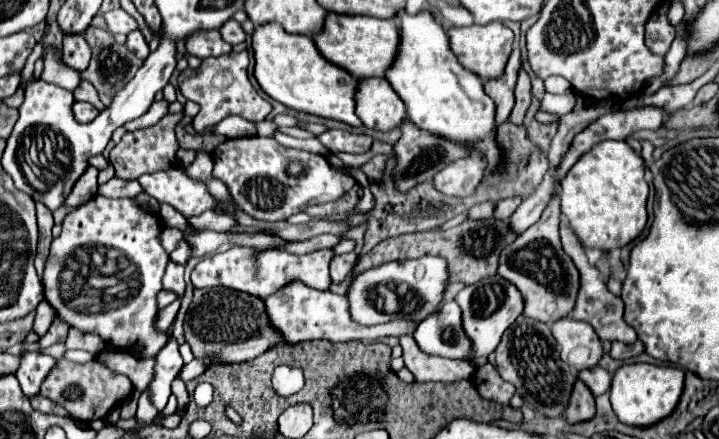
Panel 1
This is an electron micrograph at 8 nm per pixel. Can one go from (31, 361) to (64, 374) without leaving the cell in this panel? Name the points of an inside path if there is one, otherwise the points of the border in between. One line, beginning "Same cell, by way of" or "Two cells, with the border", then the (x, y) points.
Two cells, with the border (40, 393), (42, 382), (44, 382), (44, 380), (54, 371), (54, 368), (57, 368), (57, 365), (60, 363), (60, 360)

